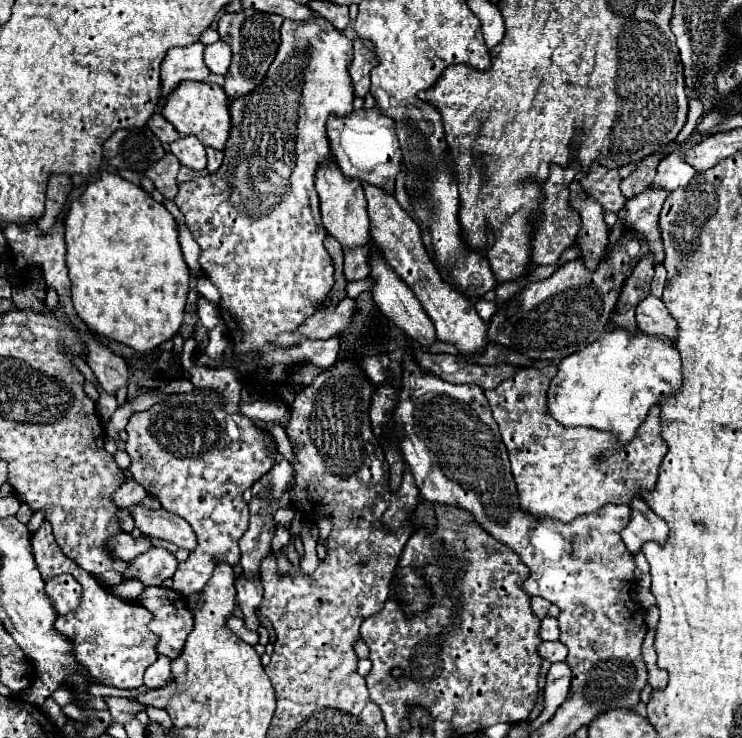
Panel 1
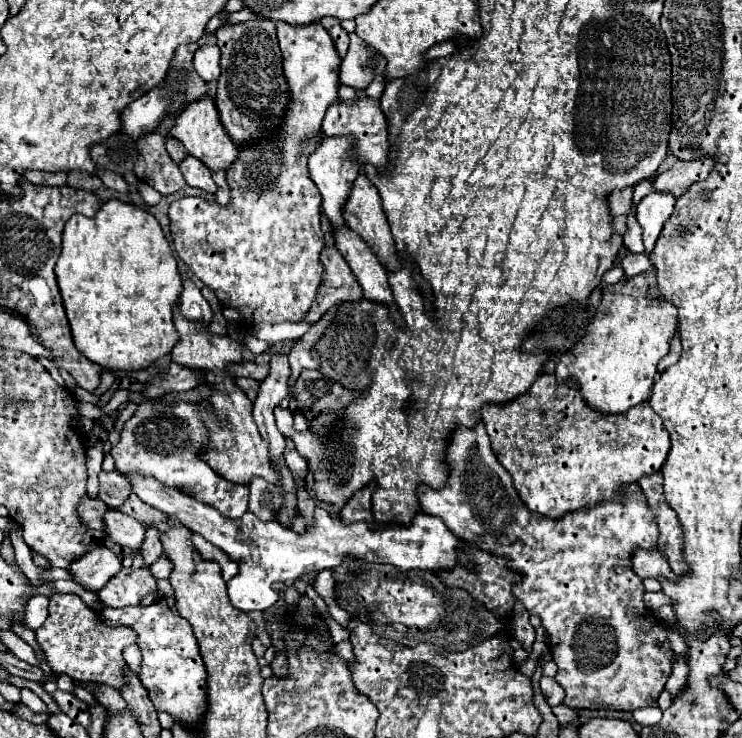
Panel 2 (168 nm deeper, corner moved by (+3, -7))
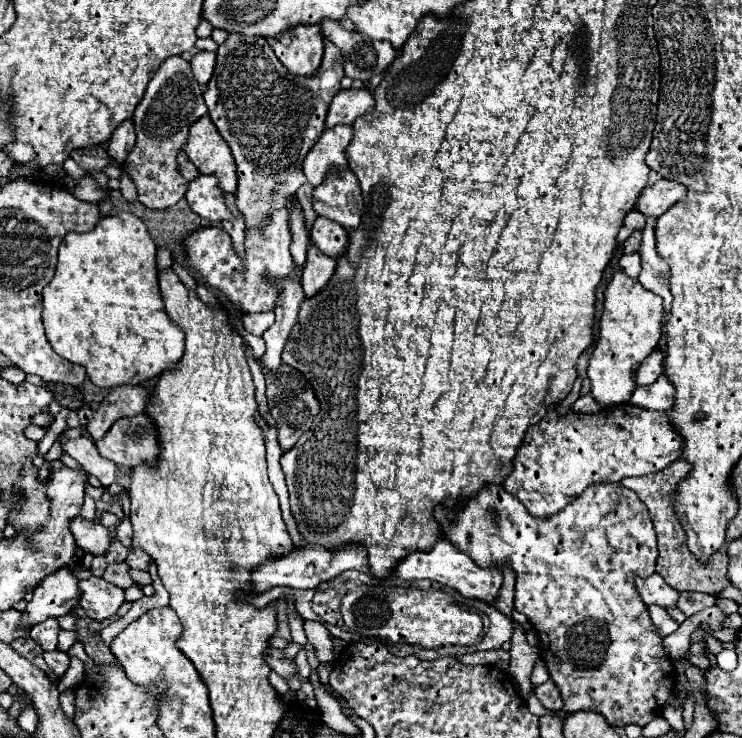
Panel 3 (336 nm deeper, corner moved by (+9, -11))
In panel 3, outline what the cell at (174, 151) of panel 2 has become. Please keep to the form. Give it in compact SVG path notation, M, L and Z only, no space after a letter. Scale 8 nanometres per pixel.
M181 152L179 154L179 170L181 170L181 174L191 182L191 180L195 180L197 176L199 176L199 172L197 172L197 168L195 168L195 164L187 158L187 154L185 152Z

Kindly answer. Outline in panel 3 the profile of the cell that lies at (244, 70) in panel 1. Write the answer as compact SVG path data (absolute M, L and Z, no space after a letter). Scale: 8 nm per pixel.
M229 34L229 38L217 50L217 66L205 90L205 104L209 106L209 118L217 126L219 134L229 144L233 158L237 162L239 188L235 194L235 204L245 218L245 228L263 228L273 210L285 206L289 196L297 192L301 184L307 182L303 174L303 160L313 144L325 130L325 116L329 104L343 78L343 54L341 50L325 40L325 54L321 66L311 76L293 76L269 48L267 40L261 36L241 36Z

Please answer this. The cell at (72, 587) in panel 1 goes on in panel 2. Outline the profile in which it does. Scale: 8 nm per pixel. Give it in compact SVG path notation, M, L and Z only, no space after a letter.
M33 596L31 604L27 604L27 628L37 630L39 626L43 626L43 622L47 620L49 612L47 612L47 596Z

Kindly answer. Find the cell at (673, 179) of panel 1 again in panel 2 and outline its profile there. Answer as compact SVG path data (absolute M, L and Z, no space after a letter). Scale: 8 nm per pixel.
M653 192L645 196L637 206L637 222L643 228L645 250L651 252L665 220L671 216L675 204L675 196L669 192Z

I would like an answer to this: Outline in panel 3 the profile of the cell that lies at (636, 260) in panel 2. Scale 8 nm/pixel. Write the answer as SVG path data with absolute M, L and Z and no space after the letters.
M637 254L623 256L623 258L619 260L619 264L621 264L621 270L623 270L627 276L631 276L631 278L635 278L635 276L639 274L639 270L641 270L641 260L639 260Z

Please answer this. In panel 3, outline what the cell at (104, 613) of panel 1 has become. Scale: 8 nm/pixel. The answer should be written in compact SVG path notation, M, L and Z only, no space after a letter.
M49 618L37 626L31 628L29 636L43 648L43 650L57 650L57 632L59 632L59 624L57 618Z

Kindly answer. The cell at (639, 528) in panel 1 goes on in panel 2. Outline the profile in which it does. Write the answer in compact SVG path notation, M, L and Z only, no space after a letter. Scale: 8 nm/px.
M657 546L651 550L637 548L631 556L631 562L633 562L633 570L639 578L667 576L669 580L675 580L675 574L673 574L667 558L661 554L661 550Z

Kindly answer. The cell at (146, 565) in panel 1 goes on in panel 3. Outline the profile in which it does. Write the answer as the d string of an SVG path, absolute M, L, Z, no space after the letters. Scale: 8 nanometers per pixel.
M91 576L87 580L81 580L79 584L81 598L79 604L87 618L91 620L105 620L111 618L117 608L123 604L123 590L105 582L103 578Z

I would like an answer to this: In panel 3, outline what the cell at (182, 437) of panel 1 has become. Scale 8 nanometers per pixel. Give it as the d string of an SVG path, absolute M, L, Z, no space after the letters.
M145 414L117 420L95 446L103 458L127 468L141 460L157 460L157 432Z

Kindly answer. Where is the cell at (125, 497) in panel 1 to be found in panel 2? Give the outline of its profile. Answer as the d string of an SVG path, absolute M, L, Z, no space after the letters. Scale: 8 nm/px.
M85 500L79 506L79 514L81 514L83 524L87 522L89 528L95 528L95 530L103 528L103 516L107 510L109 510L109 506L103 500Z

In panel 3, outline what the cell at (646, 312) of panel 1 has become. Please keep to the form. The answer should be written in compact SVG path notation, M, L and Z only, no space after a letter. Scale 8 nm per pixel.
M655 350L651 352L651 356L648 356L641 362L641 366L637 368L637 386L647 386L647 384L653 384L659 374L663 371L663 360L665 354L663 350Z

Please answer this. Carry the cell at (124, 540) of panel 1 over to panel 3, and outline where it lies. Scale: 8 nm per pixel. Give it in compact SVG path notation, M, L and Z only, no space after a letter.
M61 568L53 576L47 576L33 590L33 600L25 606L19 622L21 628L31 628L51 616L65 616L71 612L81 596L77 582L79 580L69 572L69 568Z

